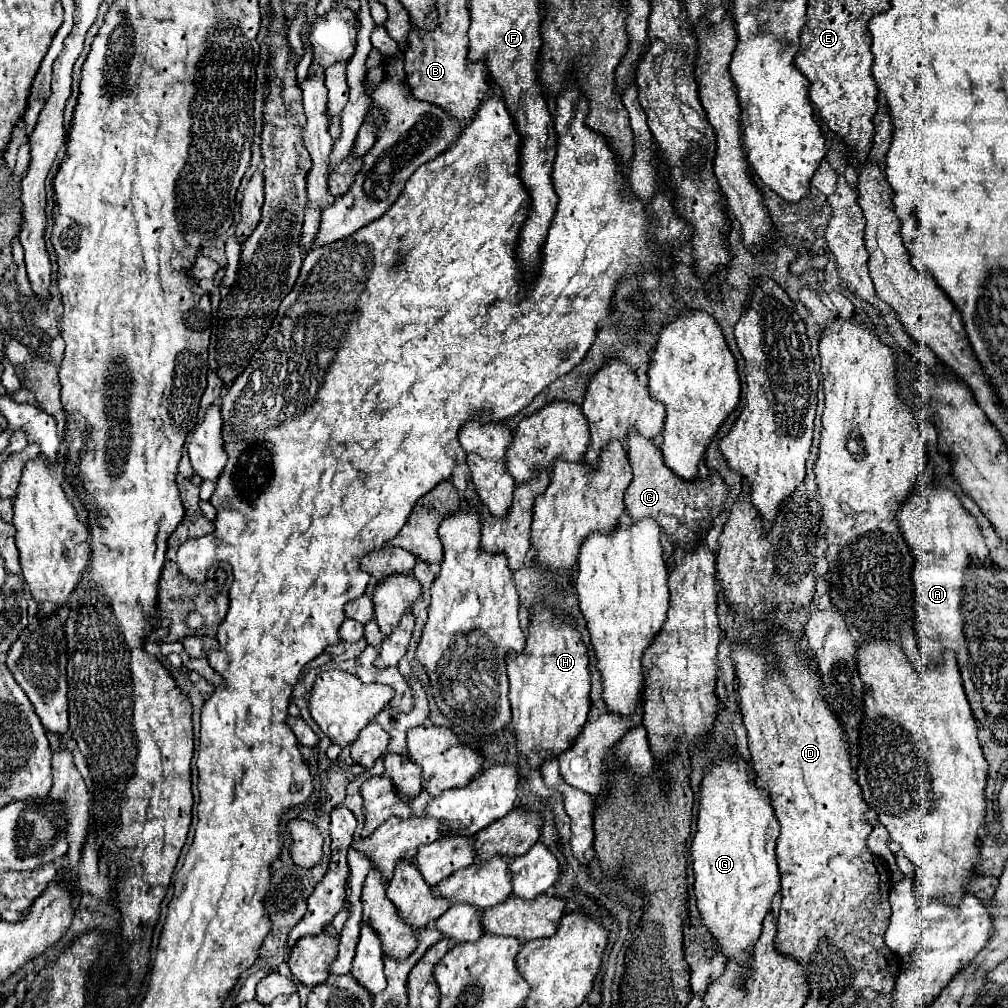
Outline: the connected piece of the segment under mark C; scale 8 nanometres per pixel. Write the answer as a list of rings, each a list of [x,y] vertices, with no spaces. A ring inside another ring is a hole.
[[[633,432],[627,438],[627,458],[629,458],[629,466],[633,470],[633,480],[625,492],[625,506],[627,506],[629,516],[633,520],[655,518],[661,532],[671,540],[671,544],[681,546],[683,550],[695,550],[697,544],[705,538],[705,534],[713,528],[715,518],[721,514],[721,508],[729,494],[729,488],[725,486],[725,482],[713,470],[709,470],[707,478],[695,478],[693,482],[681,480],[663,464],[663,456],[661,456],[661,450],[657,448],[657,444],[653,440],[643,440],[643,436],[637,436]]]

